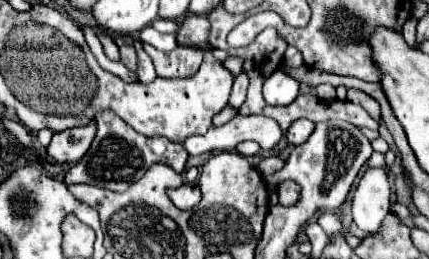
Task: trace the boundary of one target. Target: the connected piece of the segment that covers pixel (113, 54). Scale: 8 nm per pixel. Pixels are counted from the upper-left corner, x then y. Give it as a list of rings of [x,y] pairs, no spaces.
[[[97,30],[97,36],[99,36],[99,40],[101,40],[103,48],[105,48],[105,56],[107,56],[109,60],[119,60],[119,50],[117,50],[115,42],[111,40],[111,36],[107,36],[105,32],[99,32],[99,30]]]

